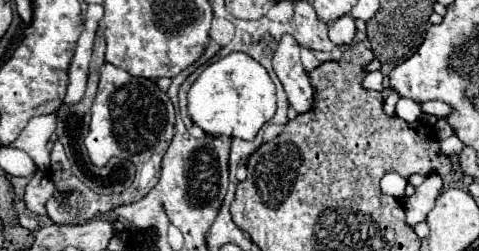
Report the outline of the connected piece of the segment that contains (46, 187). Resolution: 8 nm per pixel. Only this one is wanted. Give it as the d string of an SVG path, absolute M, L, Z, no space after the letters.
M43 173L43 179L29 179L29 183L25 187L25 195L23 195L27 211L43 217L45 203L49 201L51 195L53 195L53 183L49 181L49 177L45 173Z

